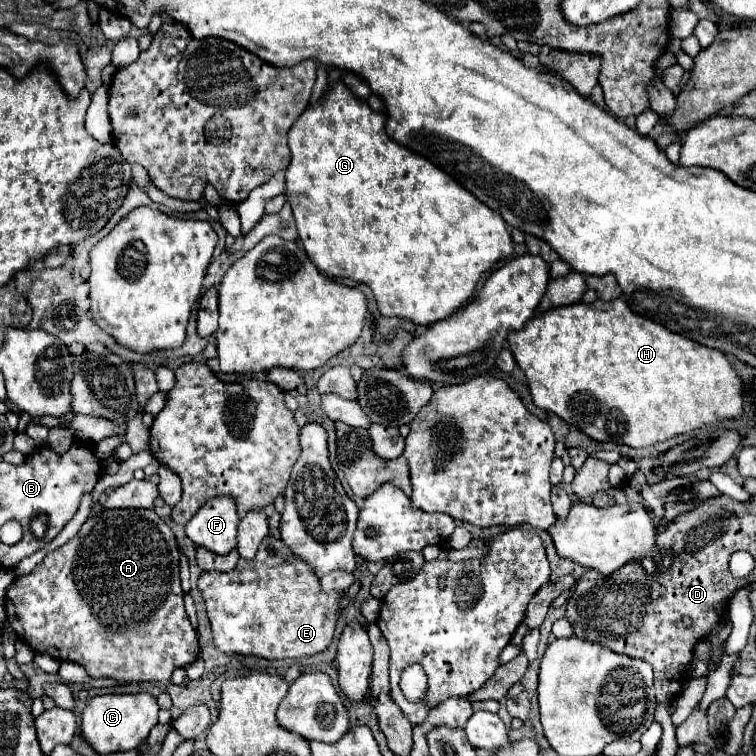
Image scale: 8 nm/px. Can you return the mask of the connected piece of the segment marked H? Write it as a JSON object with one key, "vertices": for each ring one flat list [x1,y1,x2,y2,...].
{"vertices":[[597,299,591,305,573,303,573,305,551,309,547,313,537,313,529,323,525,323,525,327,521,331,509,333,507,343,509,343,509,349,511,349,519,369,529,379,529,389,531,389,531,395,533,395,533,403,539,409,553,411,555,415,565,419,569,425,575,425,579,431,583,431,585,435,589,435,591,439,601,441,601,443,609,441,609,443,627,445,627,447,653,447,659,441,667,441,667,439,677,437,681,433,689,433,689,431,699,429,707,423,715,423,715,421,723,421,723,419,739,419,743,415,743,383,741,383,739,375,735,373,733,365,727,361,727,357,721,351,699,345,697,341,685,339,683,335,671,333,663,325,633,313,623,299,615,299,615,301]]}

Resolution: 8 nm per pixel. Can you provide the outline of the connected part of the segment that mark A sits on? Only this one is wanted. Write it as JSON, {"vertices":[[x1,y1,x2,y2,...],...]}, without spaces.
{"vertices":[[111,509,91,515,69,543,9,585,5,613,13,631,35,653,79,663,91,677,167,683,175,669,183,669,199,657,197,633,183,605,179,547,173,531,153,509]]}

